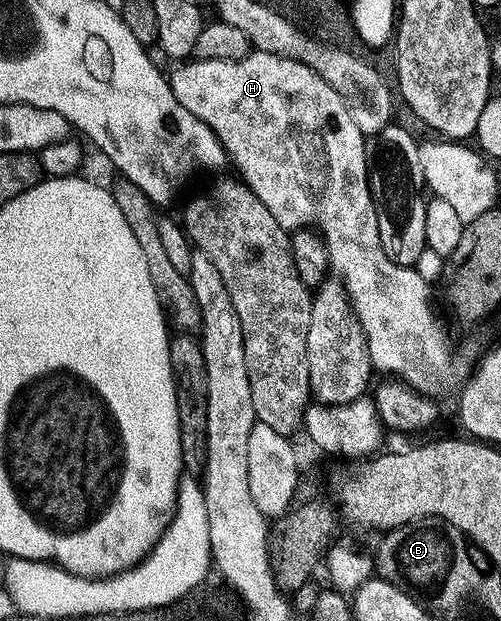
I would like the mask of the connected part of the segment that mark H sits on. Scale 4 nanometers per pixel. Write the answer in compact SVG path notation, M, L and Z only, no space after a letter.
M253 50L238 61L201 59L199 61L184 61L177 67L180 67L176 71L177 77L180 78L180 87L178 83L180 103L186 105L186 109L190 109L190 113L195 115L201 117L212 115L212 119L210 118L212 132L218 137L220 144L224 146L224 151L228 154L231 166L234 165L240 170L238 175L242 182L255 193L258 201L262 201L262 205L266 205L266 209L270 209L270 213L274 213L274 221L278 221L278 225L282 225L282 229L289 233L311 224L326 241L329 268L334 272L335 278L343 283L348 300L351 301L354 313L362 325L364 336L368 342L368 352L370 353L370 361L373 368L377 372L385 371L383 373L385 376L399 379L407 387L411 387L413 391L425 397L448 395L451 391L453 393L459 392L464 384L468 382L478 355L475 355L468 347L460 347L456 351L456 359L452 359L452 343L448 340L448 335L444 332L444 327L440 324L440 319L436 316L435 309L432 308L433 288L426 281L422 281L422 277L418 277L415 267L403 267L394 261L390 261L390 257L386 257L386 253L382 249L382 241L378 237L376 205L372 202L372 194L368 184L368 162L366 161L366 149L364 148L366 136L359 131L357 125L354 125L353 118L347 113L343 98L314 69L308 68L304 63L300 63L296 59L276 55L274 52Z

